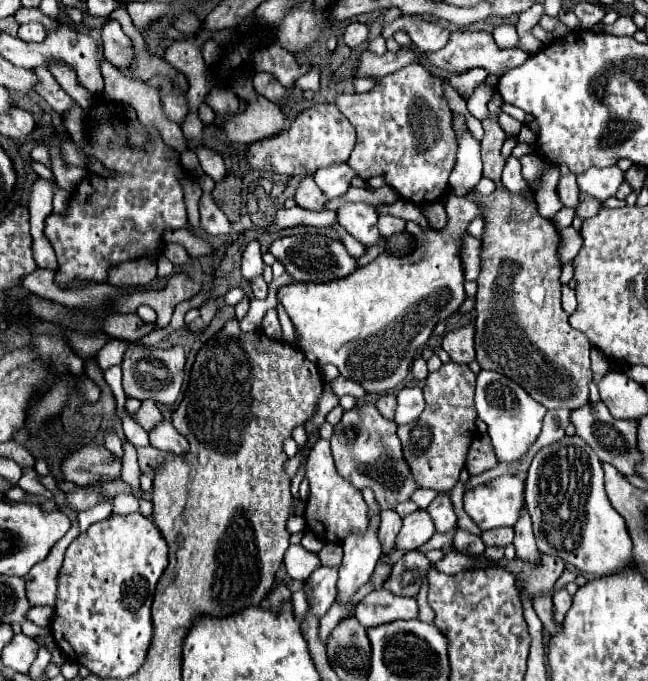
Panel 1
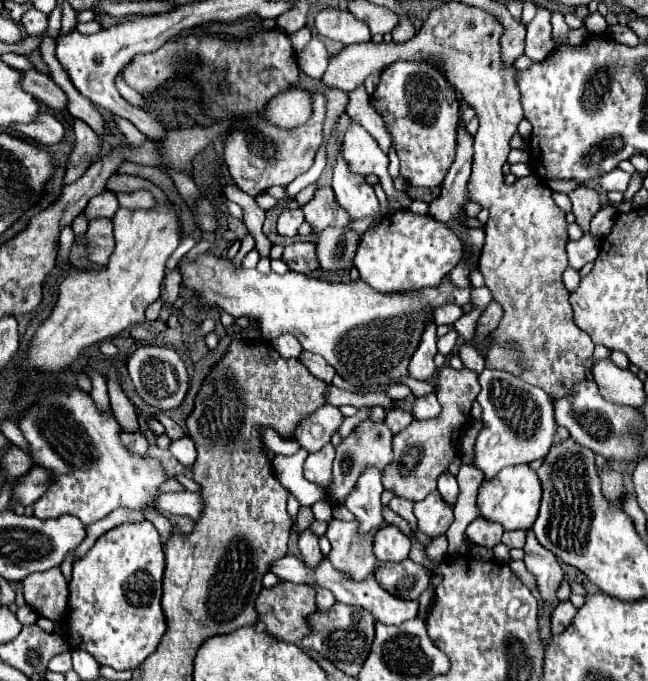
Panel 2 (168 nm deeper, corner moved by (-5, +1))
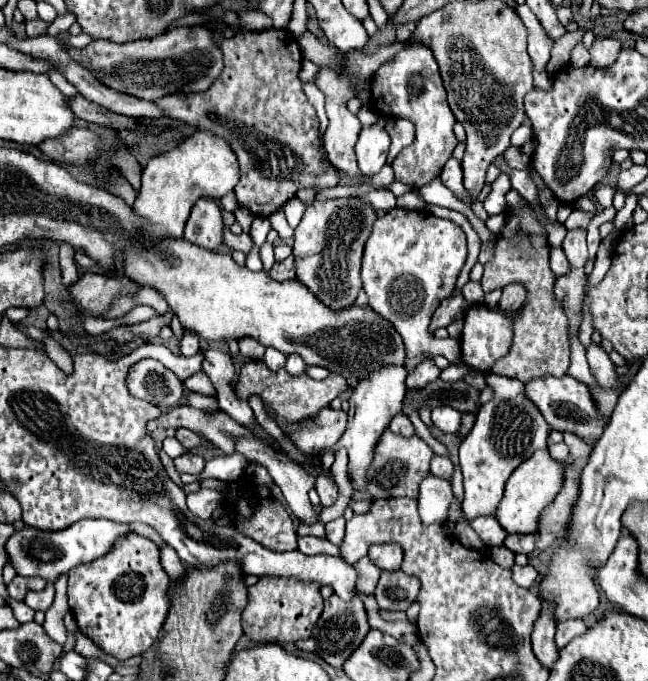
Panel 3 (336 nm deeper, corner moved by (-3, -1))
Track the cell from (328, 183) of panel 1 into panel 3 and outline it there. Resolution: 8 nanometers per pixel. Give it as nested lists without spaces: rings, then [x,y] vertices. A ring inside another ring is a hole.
[[[365,127],[359,133],[359,141],[355,145],[359,169],[363,175],[375,175],[375,171],[381,171],[387,159],[389,151],[389,135],[385,127]]]

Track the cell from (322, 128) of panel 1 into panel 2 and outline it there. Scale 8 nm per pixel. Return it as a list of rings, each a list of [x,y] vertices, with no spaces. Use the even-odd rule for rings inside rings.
[[[261,31],[241,41],[225,41],[219,37],[198,37],[189,35],[167,41],[153,53],[137,55],[123,71],[125,81],[137,89],[141,95],[165,89],[171,79],[175,79],[186,69],[199,80],[201,97],[205,103],[205,113],[217,123],[231,117],[233,123],[227,139],[223,141],[223,159],[229,173],[239,189],[251,197],[265,193],[273,185],[287,187],[297,175],[305,173],[315,159],[321,145],[321,131],[325,121],[325,97],[323,93],[313,93],[311,119],[299,127],[283,129],[265,121],[265,105],[279,93],[297,89],[299,85],[299,65],[291,39],[283,31]],[[187,55],[197,58],[197,63],[189,63]],[[180,71],[180,72],[179,72]],[[219,75],[221,79],[211,79]]]

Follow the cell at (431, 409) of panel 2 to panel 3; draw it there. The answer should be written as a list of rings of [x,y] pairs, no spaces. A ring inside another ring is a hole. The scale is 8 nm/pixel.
[[[441,405],[441,407],[435,407],[431,411],[431,421],[433,421],[435,427],[439,427],[445,433],[457,433],[459,423],[461,423],[461,413],[453,407]]]

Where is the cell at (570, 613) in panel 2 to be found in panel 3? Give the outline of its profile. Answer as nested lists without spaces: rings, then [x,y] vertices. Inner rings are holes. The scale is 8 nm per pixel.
[[[581,619],[557,623],[557,633],[555,633],[555,643],[557,643],[557,647],[559,647],[559,649],[565,647],[573,637],[581,635],[585,629],[587,629],[587,625],[585,625]]]

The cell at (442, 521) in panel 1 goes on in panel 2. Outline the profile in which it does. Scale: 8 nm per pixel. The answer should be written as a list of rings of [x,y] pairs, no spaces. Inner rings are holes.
[[[445,471],[443,475],[439,475],[439,479],[437,479],[437,491],[443,495],[445,501],[449,501],[453,505],[455,499],[457,499],[457,495],[459,495],[459,485],[457,485],[455,475],[451,475],[449,471]]]

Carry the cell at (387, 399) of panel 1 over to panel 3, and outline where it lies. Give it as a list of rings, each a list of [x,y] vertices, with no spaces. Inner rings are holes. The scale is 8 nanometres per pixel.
[[[399,413],[399,415],[391,421],[389,429],[391,429],[393,433],[397,433],[397,435],[403,435],[403,437],[411,437],[411,435],[415,433],[413,423],[411,423],[411,421],[409,421],[409,417],[407,417],[407,415],[403,415],[403,413]]]

